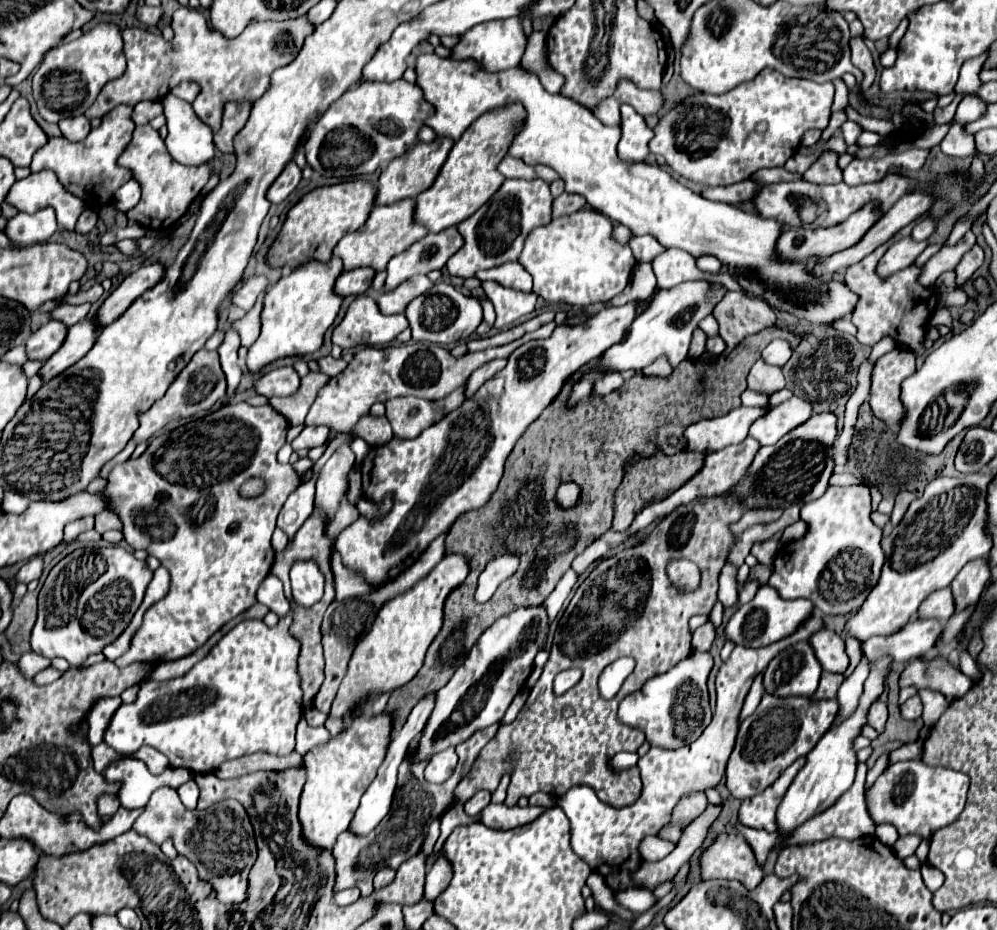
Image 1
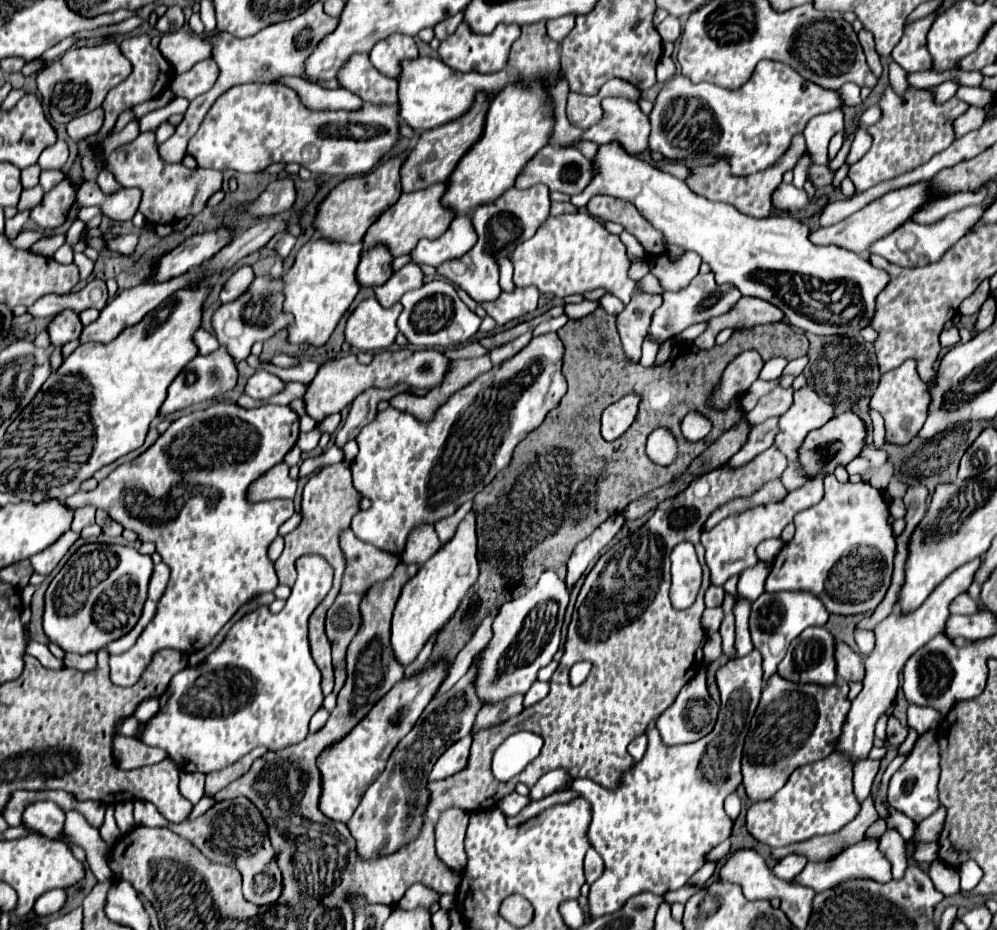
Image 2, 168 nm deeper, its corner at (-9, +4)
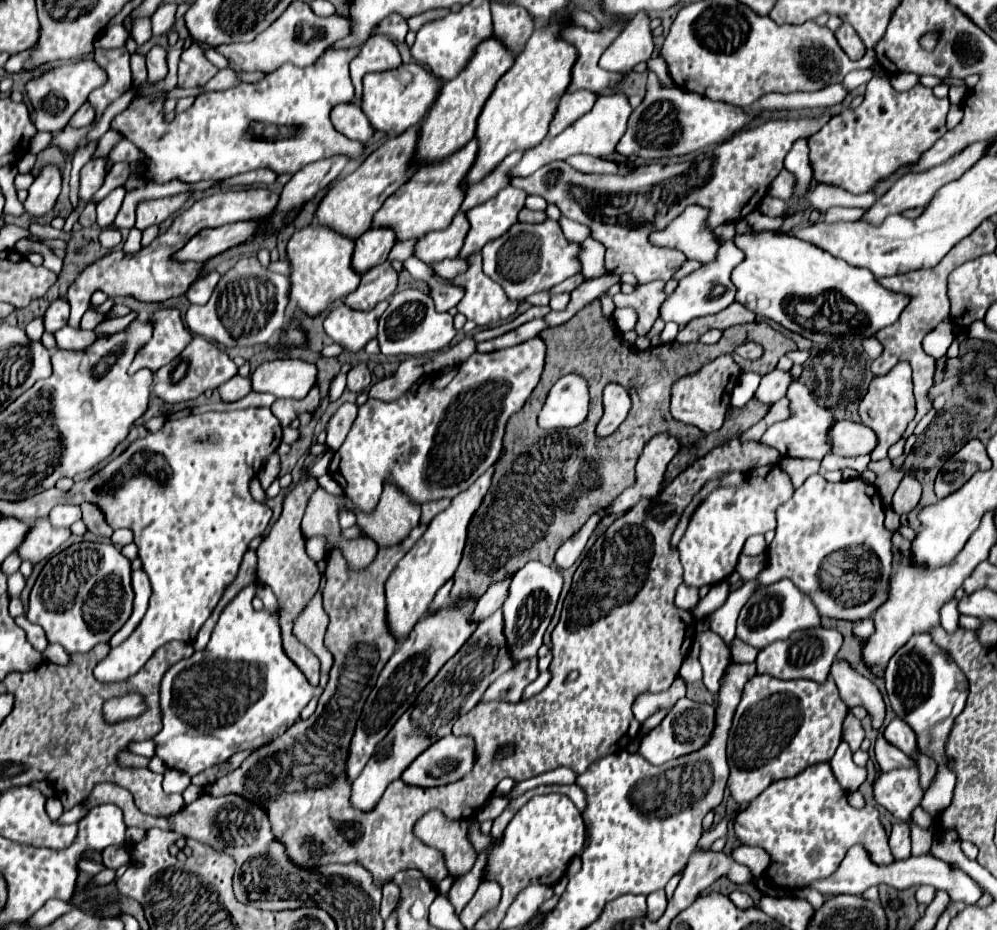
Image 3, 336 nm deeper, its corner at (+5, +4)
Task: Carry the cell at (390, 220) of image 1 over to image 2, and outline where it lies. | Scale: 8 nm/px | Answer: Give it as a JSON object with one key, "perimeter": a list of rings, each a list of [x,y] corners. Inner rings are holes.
{"perimeter":[[[437,183],[437,185],[431,185],[427,189],[419,189],[419,191],[413,191],[413,193],[401,193],[399,201],[395,205],[391,205],[369,227],[369,231],[363,239],[365,249],[369,249],[375,243],[383,243],[391,249],[393,257],[399,257],[399,255],[411,253],[419,239],[423,239],[423,237],[435,239],[435,237],[443,235],[443,231],[447,231],[447,227],[455,219],[455,211],[451,211],[449,207],[445,207],[441,203],[441,197],[445,195],[445,189],[447,189],[447,183]]]}

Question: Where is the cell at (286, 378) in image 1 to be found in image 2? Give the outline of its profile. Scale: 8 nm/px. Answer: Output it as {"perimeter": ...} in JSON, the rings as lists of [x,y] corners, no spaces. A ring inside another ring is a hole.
{"perimeter":[[[257,371],[255,375],[249,377],[247,385],[245,385],[245,395],[253,397],[253,399],[269,399],[275,393],[279,393],[285,385],[279,383],[279,379],[275,379],[275,375],[267,373],[267,371]]]}

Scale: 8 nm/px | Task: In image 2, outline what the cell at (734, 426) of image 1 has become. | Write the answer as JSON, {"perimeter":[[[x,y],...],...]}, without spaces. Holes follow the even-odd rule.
{"perimeter":[[[777,385],[771,393],[767,393],[759,399],[759,403],[753,407],[753,411],[747,413],[747,419],[749,419],[749,423],[757,425],[769,417],[783,415],[791,405],[793,405],[793,387],[783,389],[781,385]]]}

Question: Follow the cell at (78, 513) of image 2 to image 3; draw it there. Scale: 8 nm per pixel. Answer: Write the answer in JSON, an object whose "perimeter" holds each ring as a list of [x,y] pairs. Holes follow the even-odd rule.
{"perimeter":[[[57,505],[49,513],[49,521],[53,527],[71,527],[79,519],[81,519],[79,505]]]}

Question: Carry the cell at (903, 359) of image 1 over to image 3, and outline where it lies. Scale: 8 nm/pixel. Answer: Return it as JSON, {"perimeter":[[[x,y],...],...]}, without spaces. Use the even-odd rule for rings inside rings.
{"perimeter":[[[901,361],[887,375],[873,377],[873,381],[869,383],[867,395],[859,403],[859,415],[861,415],[861,423],[871,427],[877,435],[877,447],[873,449],[871,459],[885,459],[887,449],[903,437],[907,425],[915,417],[915,397],[913,397],[913,383],[911,383],[909,363]]]}

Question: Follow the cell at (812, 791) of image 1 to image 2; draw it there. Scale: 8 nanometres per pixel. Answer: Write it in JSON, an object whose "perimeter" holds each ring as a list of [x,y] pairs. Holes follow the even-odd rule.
{"perimeter":[[[981,557],[973,559],[971,563],[955,569],[947,579],[943,579],[943,583],[939,583],[939,587],[935,587],[935,591],[923,601],[921,607],[917,607],[915,611],[903,613],[903,611],[893,611],[887,619],[883,619],[877,627],[875,627],[875,649],[871,651],[871,655],[865,661],[865,679],[863,679],[863,691],[857,695],[857,699],[851,705],[851,711],[847,715],[847,723],[843,727],[843,735],[839,739],[839,751],[851,755],[851,761],[855,759],[865,759],[873,747],[873,729],[877,719],[883,715],[883,711],[887,711],[887,707],[893,703],[897,687],[899,687],[899,673],[905,665],[905,661],[917,651],[921,649],[927,641],[931,641],[935,635],[945,633],[945,625],[949,619],[949,605],[951,601],[965,593],[969,589],[969,585],[973,583],[973,577],[981,565]]]}

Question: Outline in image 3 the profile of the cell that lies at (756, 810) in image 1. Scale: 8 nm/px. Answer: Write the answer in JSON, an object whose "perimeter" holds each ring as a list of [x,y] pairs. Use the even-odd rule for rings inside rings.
{"perimeter":[[[817,763],[817,767],[807,767],[801,775],[771,783],[753,803],[749,803],[735,817],[735,835],[741,843],[759,845],[771,855],[771,862],[764,876],[768,883],[782,889],[801,889],[807,887],[813,879],[831,875],[843,861],[847,849],[857,843],[865,845],[865,849],[877,865],[893,863],[893,855],[889,851],[887,835],[879,821],[877,809],[869,805],[863,809],[853,809],[847,803],[847,793],[841,791],[841,785],[837,783],[837,779],[833,779],[829,763]]]}

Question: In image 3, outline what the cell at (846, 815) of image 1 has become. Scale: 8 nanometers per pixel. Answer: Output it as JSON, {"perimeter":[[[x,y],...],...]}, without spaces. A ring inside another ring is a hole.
{"perimeter":[[[841,741],[841,745],[837,747],[833,759],[831,759],[831,767],[833,773],[839,781],[839,785],[845,791],[857,791],[861,787],[861,783],[867,779],[867,769],[865,767],[857,767],[851,759],[851,749],[845,741]]]}

